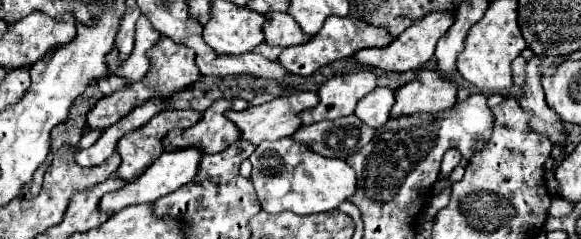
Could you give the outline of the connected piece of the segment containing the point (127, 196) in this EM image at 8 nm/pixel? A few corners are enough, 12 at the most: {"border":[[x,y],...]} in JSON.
{"border":[[163,152],[135,182],[109,192],[101,210],[155,202],[189,184],[203,152]]}

